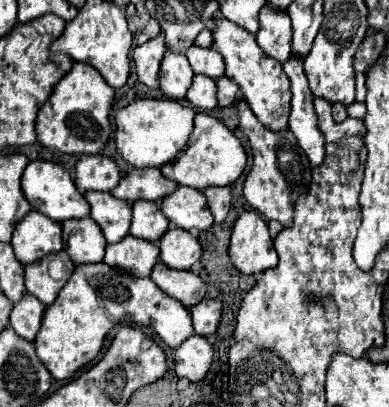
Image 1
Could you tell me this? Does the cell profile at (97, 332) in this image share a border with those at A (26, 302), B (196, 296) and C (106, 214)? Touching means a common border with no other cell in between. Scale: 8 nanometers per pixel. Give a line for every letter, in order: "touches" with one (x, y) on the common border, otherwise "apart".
A: touches (40, 323)
B: touches (168, 294)
C: apart

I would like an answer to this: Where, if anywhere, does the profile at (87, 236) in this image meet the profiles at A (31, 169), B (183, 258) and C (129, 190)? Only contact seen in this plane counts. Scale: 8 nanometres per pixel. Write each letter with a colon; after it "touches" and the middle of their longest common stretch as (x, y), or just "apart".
A: touches (74, 218)
B: apart
C: apart

